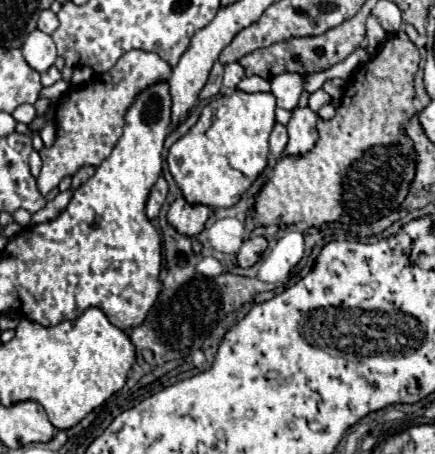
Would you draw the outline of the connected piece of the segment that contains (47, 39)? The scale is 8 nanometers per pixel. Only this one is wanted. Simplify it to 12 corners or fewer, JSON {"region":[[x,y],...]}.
{"region":[[38,29],[24,41],[28,65],[44,73],[56,61],[52,37]]}

